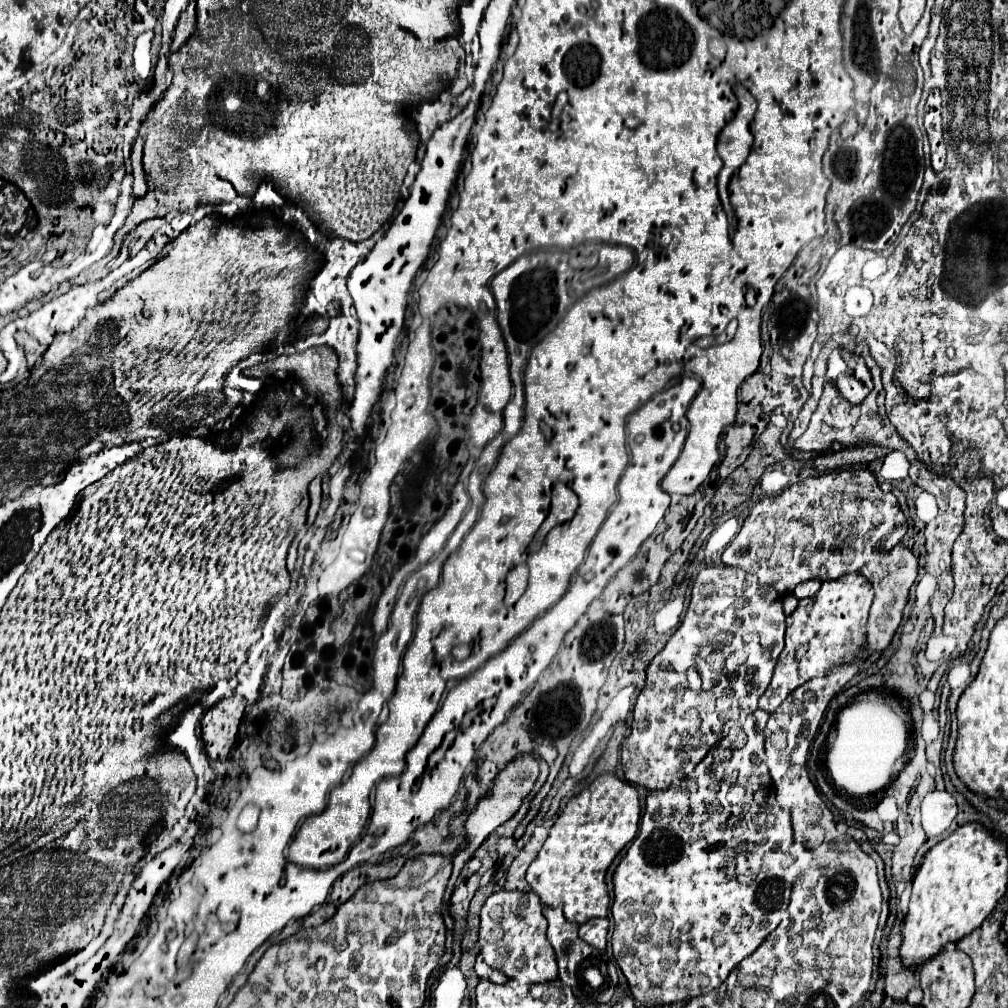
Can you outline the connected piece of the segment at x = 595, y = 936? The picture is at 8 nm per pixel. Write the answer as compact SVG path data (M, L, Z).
M594 918L594 920L580 926L578 936L586 944L590 944L590 946L594 946L598 950L604 950L606 948L606 938L608 938L608 928L610 928L608 918Z

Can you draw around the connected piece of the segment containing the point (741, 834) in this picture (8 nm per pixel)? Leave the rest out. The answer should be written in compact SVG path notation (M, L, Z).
M758 708L758 712L752 712L746 722L738 728L732 728L728 736L724 736L694 768L686 780L682 780L680 786L674 786L666 792L650 792L646 800L646 810L642 816L642 824L638 830L638 836L630 844L626 856L618 864L614 872L614 904L612 904L612 920L614 920L614 932L612 932L612 952L614 958L624 972L628 980L628 988L634 998L638 998L644 1006L664 1006L680 1000L690 1000L694 996L708 994L710 990L716 990L732 972L736 964L740 964L746 956L750 956L758 944L780 924L780 918L776 916L778 908L786 912L786 906L790 902L790 890L792 884L796 882L794 872L794 858L788 854L792 846L792 828L790 828L790 816L778 806L776 802L776 792L772 778L768 774L766 766L766 754L762 748L762 730L766 726L768 714Z

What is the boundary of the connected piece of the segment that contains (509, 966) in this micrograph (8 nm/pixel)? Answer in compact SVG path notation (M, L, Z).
M500 890L492 894L482 912L480 912L480 956L482 960L494 968L504 972L508 978L514 978L520 970L530 970L532 982L542 984L548 980L556 980L558 966L554 964L554 950L546 940L546 918L542 914L542 904L538 894L534 892L518 892L518 890Z

